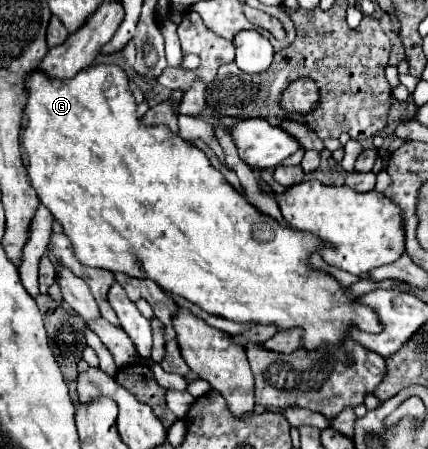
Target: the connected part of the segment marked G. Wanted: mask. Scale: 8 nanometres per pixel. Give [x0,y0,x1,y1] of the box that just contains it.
[22,63,382,349]

